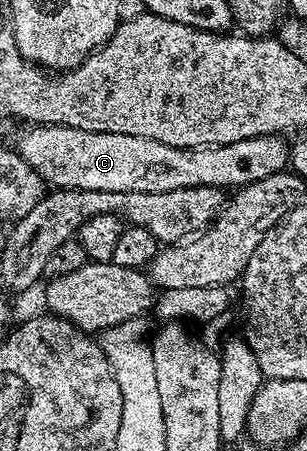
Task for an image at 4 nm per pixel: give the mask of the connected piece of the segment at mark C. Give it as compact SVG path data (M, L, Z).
M35 124L27 129L30 130L16 142L18 154L41 175L47 186L101 193L163 193L194 189L198 185L230 191L283 172L291 151L288 141L286 145L287 138L273 133L242 139L240 143L177 149L151 137L93 133L69 129L66 125Z

